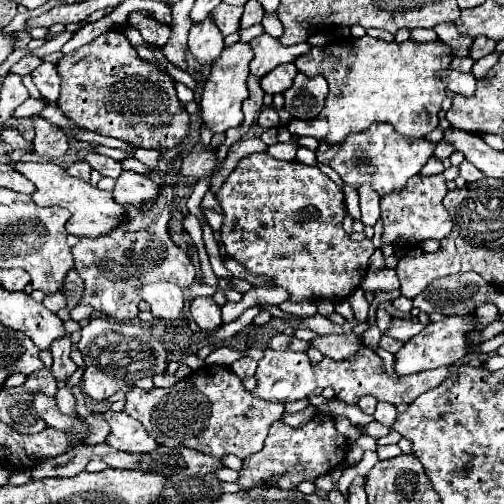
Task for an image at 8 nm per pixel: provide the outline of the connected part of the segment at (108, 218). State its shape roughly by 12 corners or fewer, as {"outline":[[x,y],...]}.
{"outline":[[18,162],[38,206],[72,212],[68,234],[100,238],[128,222],[112,192],[56,164]]}

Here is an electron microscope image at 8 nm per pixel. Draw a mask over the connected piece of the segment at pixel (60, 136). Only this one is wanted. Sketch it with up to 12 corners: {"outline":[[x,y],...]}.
{"outline":[[34,118],[34,152],[60,158],[68,138],[60,126]]}

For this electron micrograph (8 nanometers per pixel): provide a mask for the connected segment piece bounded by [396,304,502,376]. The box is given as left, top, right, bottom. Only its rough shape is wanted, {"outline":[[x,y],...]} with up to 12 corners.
{"outline":[[494,304],[430,322],[396,354],[396,374],[460,362],[472,332],[502,320]]}

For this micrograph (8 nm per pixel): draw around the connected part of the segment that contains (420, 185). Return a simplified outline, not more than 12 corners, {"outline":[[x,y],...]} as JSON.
{"outline":[[442,174],[380,198],[382,244],[442,240],[452,218]]}

